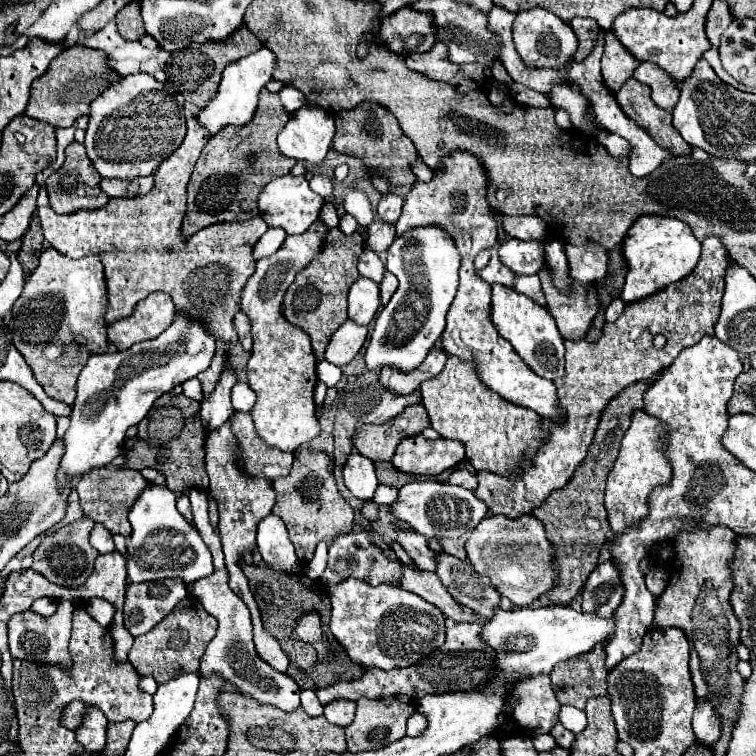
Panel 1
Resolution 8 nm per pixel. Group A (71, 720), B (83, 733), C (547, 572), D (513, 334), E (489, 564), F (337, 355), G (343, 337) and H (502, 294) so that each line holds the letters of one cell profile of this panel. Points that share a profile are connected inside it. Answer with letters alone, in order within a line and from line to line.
A
B
C E
D H
F G

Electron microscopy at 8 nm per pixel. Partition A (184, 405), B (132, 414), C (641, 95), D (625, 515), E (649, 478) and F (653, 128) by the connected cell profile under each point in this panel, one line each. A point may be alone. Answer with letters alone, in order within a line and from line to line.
A
B
C F
D E

